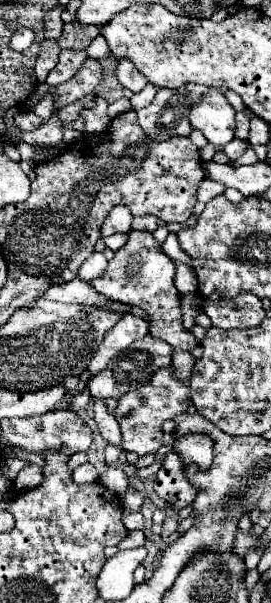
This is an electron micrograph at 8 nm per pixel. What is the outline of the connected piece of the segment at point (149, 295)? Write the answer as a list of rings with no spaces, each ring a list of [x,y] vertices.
[[[131,231],[129,241],[123,249],[115,253],[115,257],[107,263],[105,271],[91,279],[89,283],[101,291],[103,295],[117,299],[121,303],[137,305],[147,311],[149,315],[149,333],[157,339],[167,341],[175,349],[191,351],[199,345],[199,341],[183,331],[181,325],[181,305],[179,305],[179,293],[175,289],[175,265],[173,261],[161,251],[161,245],[153,239],[153,233],[149,231]]]

